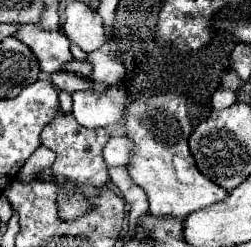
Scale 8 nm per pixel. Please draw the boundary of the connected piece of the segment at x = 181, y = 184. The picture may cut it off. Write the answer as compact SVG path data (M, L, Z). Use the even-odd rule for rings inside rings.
M126 89L124 129L126 137L132 141L132 157L126 169L132 181L146 191L152 215L182 221L192 211L214 205L226 197L226 189L218 187L196 169L194 157L188 149L192 125L188 119L188 105L182 95L172 91L152 93L150 89L132 93Z

